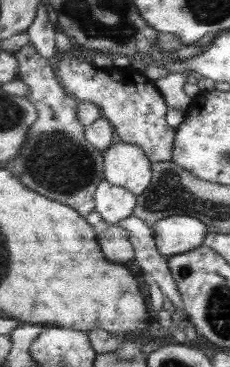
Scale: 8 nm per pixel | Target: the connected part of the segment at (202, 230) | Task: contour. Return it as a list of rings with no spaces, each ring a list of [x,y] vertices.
[[[193,216],[161,218],[152,228],[157,250],[166,257],[203,245],[208,231],[208,227]]]

